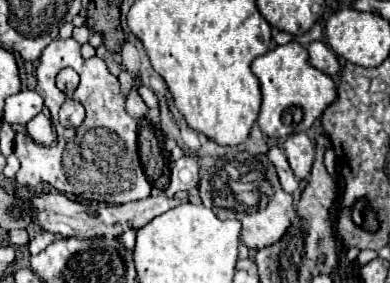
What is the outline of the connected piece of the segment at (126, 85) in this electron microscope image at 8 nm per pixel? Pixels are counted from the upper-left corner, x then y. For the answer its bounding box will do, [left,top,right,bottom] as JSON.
[118,70,134,98]

